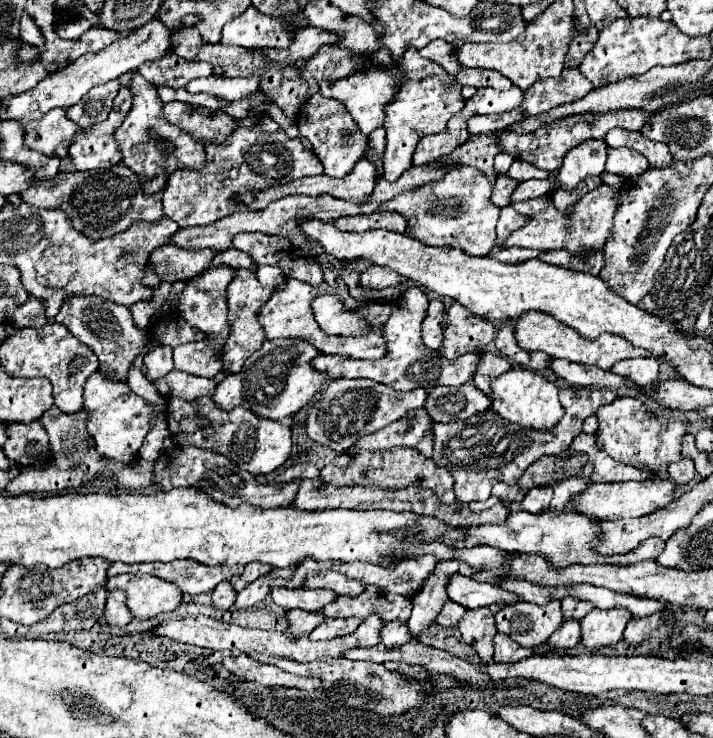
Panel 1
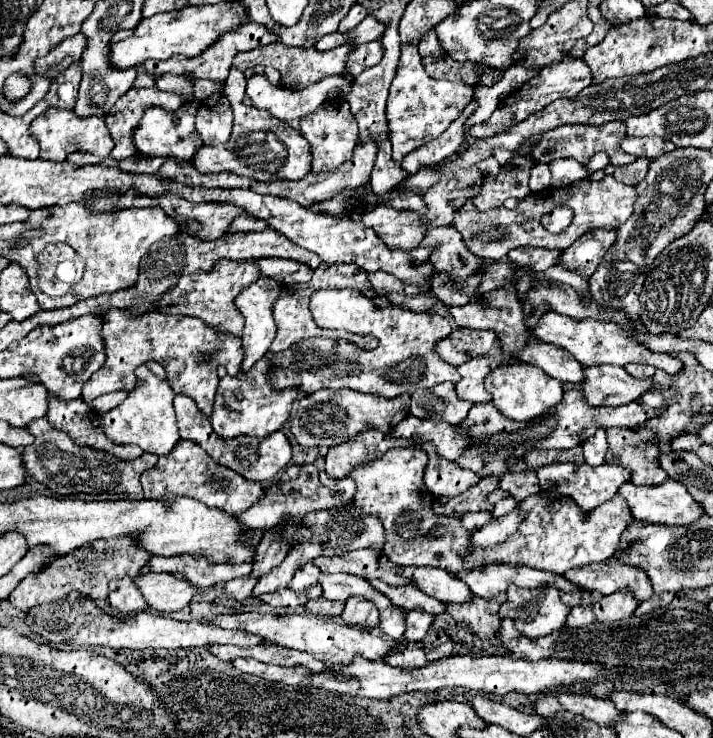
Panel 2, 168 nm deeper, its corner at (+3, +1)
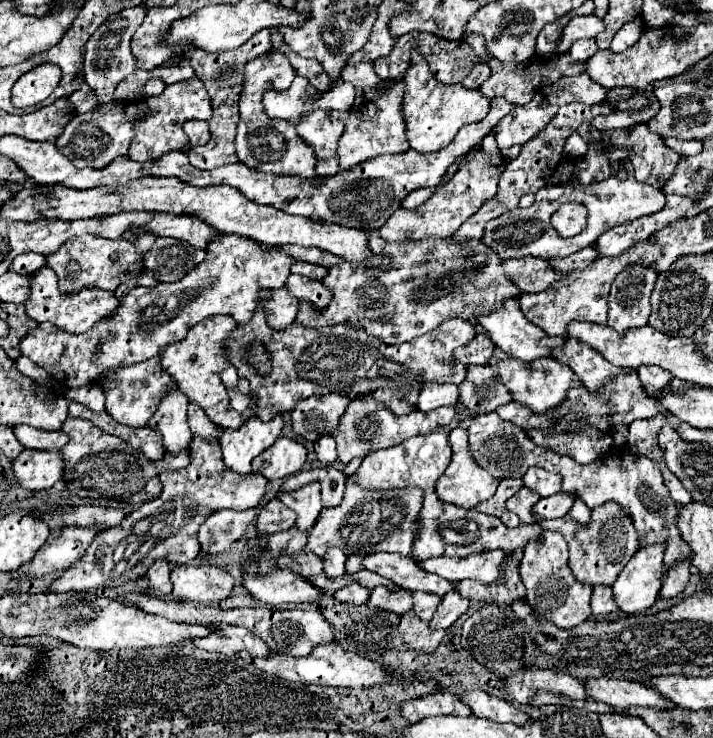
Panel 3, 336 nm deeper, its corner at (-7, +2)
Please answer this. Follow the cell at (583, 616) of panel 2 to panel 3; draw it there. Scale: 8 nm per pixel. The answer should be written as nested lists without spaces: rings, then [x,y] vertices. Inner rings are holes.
[[[595,585],[593,587],[591,609],[593,609],[595,617],[605,617],[609,613],[619,611],[619,607],[615,607],[615,599],[611,599],[611,587],[609,585]]]

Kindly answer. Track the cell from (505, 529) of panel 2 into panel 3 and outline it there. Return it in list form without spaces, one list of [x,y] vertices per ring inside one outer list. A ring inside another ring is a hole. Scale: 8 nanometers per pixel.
[[[557,493],[557,495],[551,495],[547,499],[541,499],[535,507],[535,513],[541,517],[541,519],[551,519],[551,517],[561,517],[569,511],[571,503],[575,501],[577,495],[571,495],[571,493]]]

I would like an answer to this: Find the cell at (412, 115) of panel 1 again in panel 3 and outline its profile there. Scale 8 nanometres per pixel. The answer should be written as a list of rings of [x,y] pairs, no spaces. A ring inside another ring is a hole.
[[[413,51],[411,67],[407,69],[403,81],[405,81],[403,113],[407,121],[407,139],[411,143],[411,149],[417,153],[431,153],[447,147],[463,125],[481,121],[489,111],[489,99],[485,99],[481,91],[469,91],[461,85],[439,83],[429,71],[427,61],[419,51]]]

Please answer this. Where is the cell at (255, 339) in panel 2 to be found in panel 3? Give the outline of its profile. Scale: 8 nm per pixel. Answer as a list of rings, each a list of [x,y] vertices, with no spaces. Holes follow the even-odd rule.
[[[285,287],[271,289],[271,299],[263,303],[263,309],[267,313],[267,323],[275,331],[285,329],[295,321],[297,307],[299,307],[299,301],[295,301],[295,297]]]

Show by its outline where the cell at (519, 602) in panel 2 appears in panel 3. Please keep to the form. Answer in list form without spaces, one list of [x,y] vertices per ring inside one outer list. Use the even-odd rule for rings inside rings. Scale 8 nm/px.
[[[543,531],[539,539],[533,539],[525,547],[525,557],[521,561],[521,581],[527,587],[527,603],[533,605],[537,617],[555,623],[561,629],[575,627],[591,617],[591,593],[593,587],[575,579],[569,569],[569,547],[559,531]]]

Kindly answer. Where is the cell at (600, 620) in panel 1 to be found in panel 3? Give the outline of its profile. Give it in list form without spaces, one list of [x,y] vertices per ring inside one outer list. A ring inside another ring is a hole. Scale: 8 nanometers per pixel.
[[[665,543],[641,547],[625,565],[613,585],[615,603],[625,613],[643,613],[659,595],[663,583],[663,551]]]

